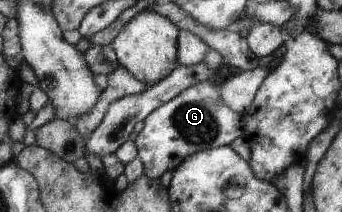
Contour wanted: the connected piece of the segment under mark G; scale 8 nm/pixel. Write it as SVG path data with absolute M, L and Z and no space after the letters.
M209 80L181 90L143 120L143 128L134 141L143 173L149 178L159 179L166 170L176 169L186 157L199 150L216 148L221 144L229 145L235 136L241 134L242 125L239 120L239 113L235 114L235 111L229 110L221 102L220 94L209 84Z

